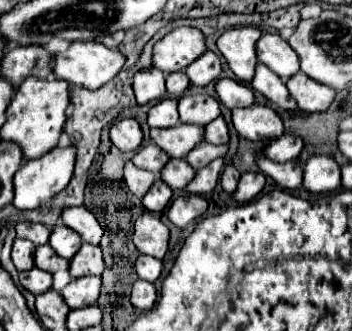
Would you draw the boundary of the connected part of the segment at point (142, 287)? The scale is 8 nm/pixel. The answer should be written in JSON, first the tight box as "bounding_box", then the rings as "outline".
{"bounding_box":[130,279,158,311],"outline":[[[138,279],[132,285],[132,297],[130,297],[130,301],[132,301],[134,309],[138,309],[138,311],[150,311],[154,307],[154,303],[156,303],[156,297],[158,295],[156,295],[156,289],[154,289],[152,283]]]}

